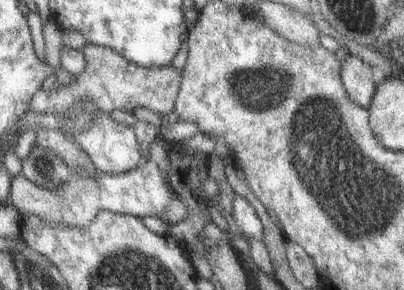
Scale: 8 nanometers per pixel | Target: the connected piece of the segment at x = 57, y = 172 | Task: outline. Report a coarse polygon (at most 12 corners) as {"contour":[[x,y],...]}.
{"contour":[[36,145],[22,171],[42,189],[59,189],[70,179],[64,158]]}

